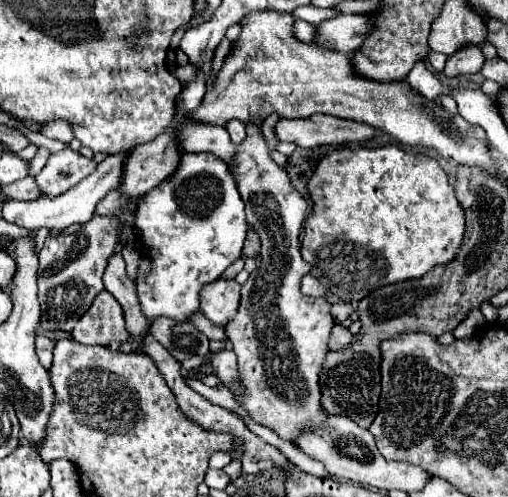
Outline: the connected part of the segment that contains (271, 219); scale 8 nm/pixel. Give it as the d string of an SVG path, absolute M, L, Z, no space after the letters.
M184 113L176 115L176 141L182 153L208 151L218 155L222 161L232 165L232 175L238 183L238 191L246 203L246 221L258 233L262 243L262 263L250 273L248 281L242 285L240 307L232 319L232 323L224 325L224 333L228 341L234 345L234 353L238 357L238 381L242 387L240 395L234 395L238 405L258 423L272 429L280 439L290 441L300 435L300 431L308 431L308 427L316 427L324 415L324 407L320 407L320 367L324 365L324 357L330 351L328 339L336 321L330 315L330 303L322 297L306 297L300 291L302 277L312 271L310 263L304 263L300 255L298 235L302 231L306 213L310 205L302 197L302 193L292 185L284 167L276 165L270 157L270 151L264 143L262 129L254 125L246 125L246 139L240 145L232 145L228 131L224 127L212 127L206 123L188 121Z

